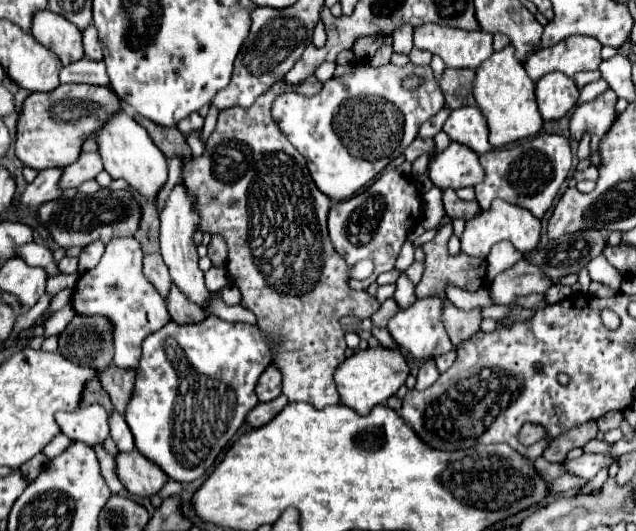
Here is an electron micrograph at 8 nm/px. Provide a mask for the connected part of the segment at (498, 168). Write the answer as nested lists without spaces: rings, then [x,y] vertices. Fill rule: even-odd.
[[[538,135],[534,139],[526,139],[520,145],[494,149],[486,155],[480,155],[480,163],[484,169],[484,181],[478,183],[478,205],[482,209],[490,207],[492,199],[504,199],[518,207],[532,211],[538,219],[552,207],[552,201],[570,173],[572,153],[570,143],[562,135]]]

